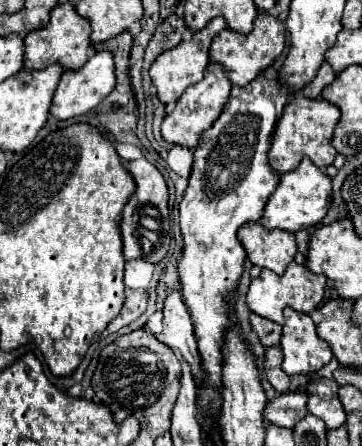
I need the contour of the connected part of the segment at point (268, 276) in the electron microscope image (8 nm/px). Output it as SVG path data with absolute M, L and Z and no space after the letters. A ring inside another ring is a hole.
M295 261L285 269L283 275L277 275L269 269L261 269L261 275L251 281L247 291L247 305L253 313L271 319L279 325L283 325L283 309L291 307L301 313L311 313L323 299L325 293L325 275L311 275L307 273L305 265L297 265Z

